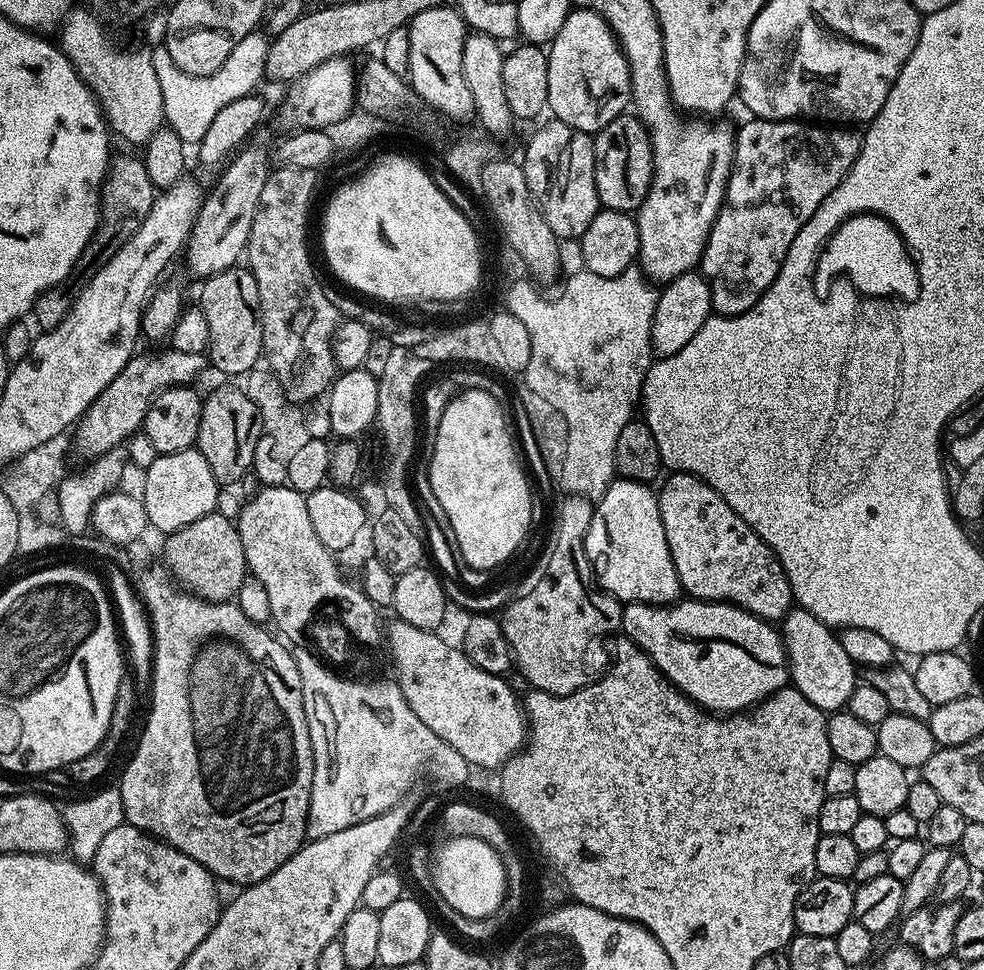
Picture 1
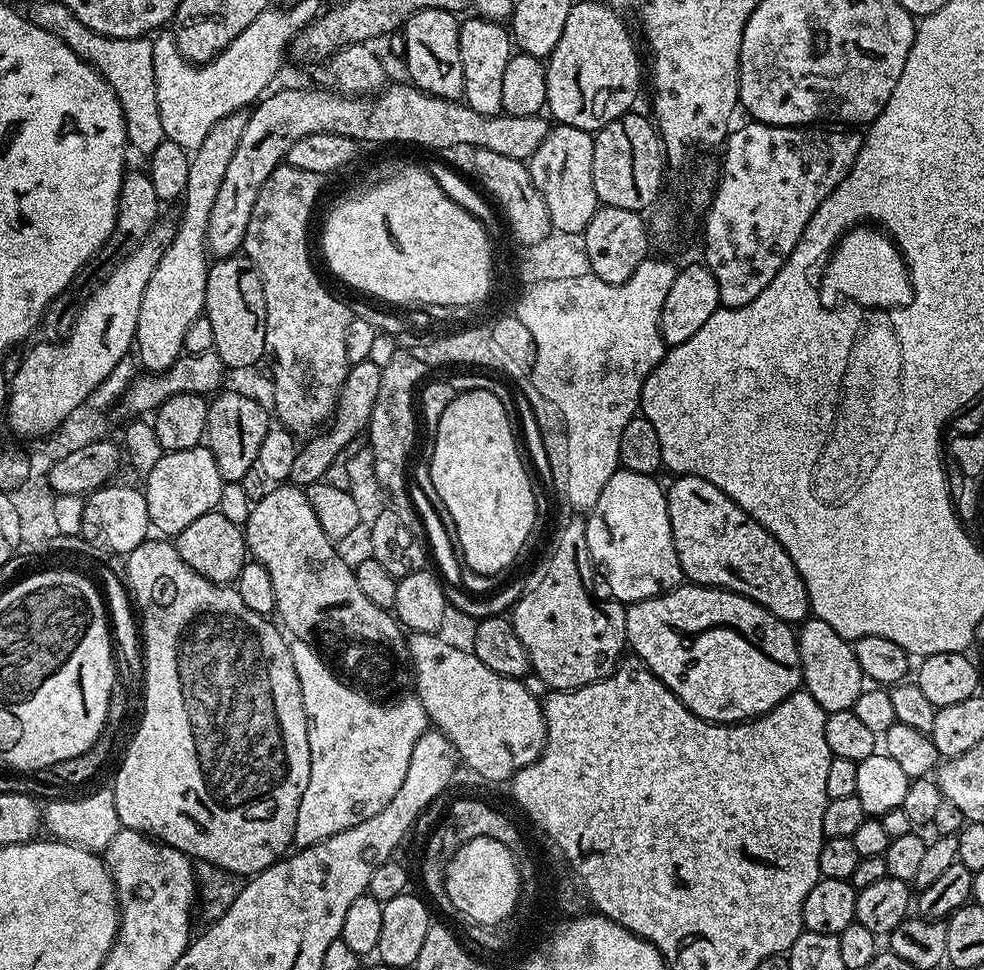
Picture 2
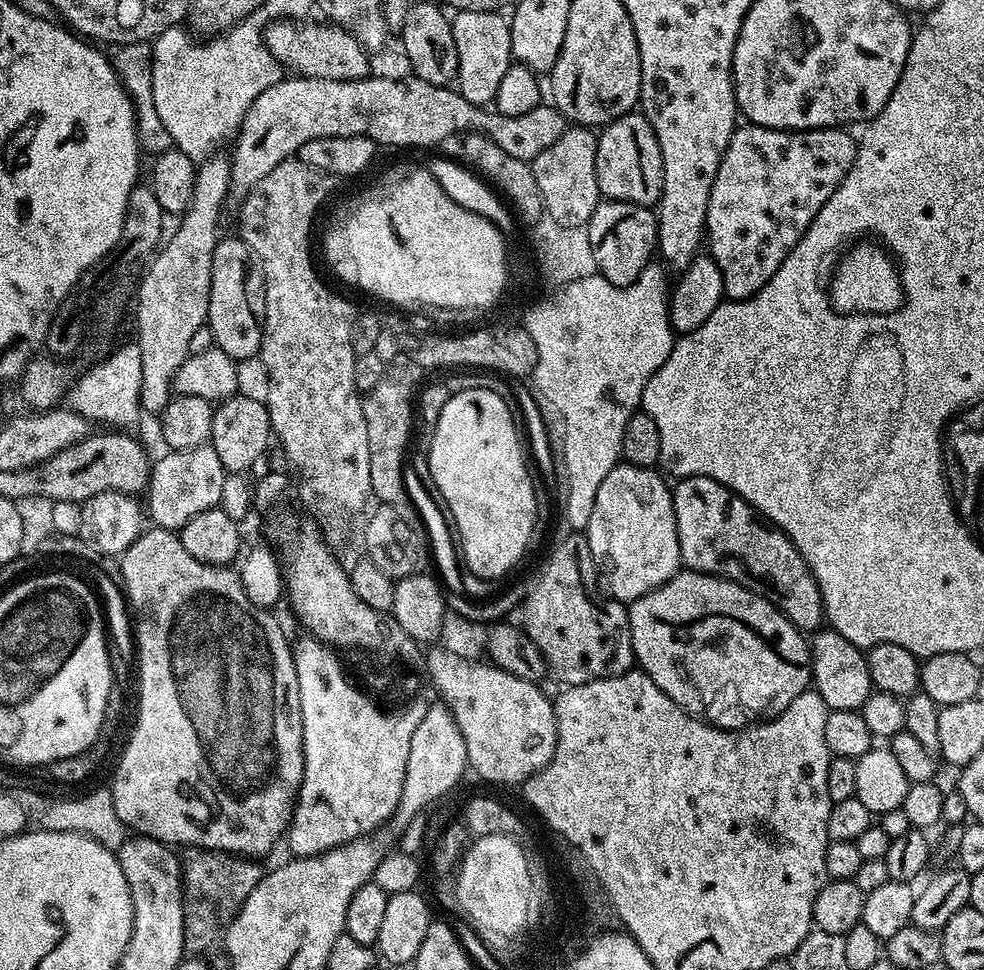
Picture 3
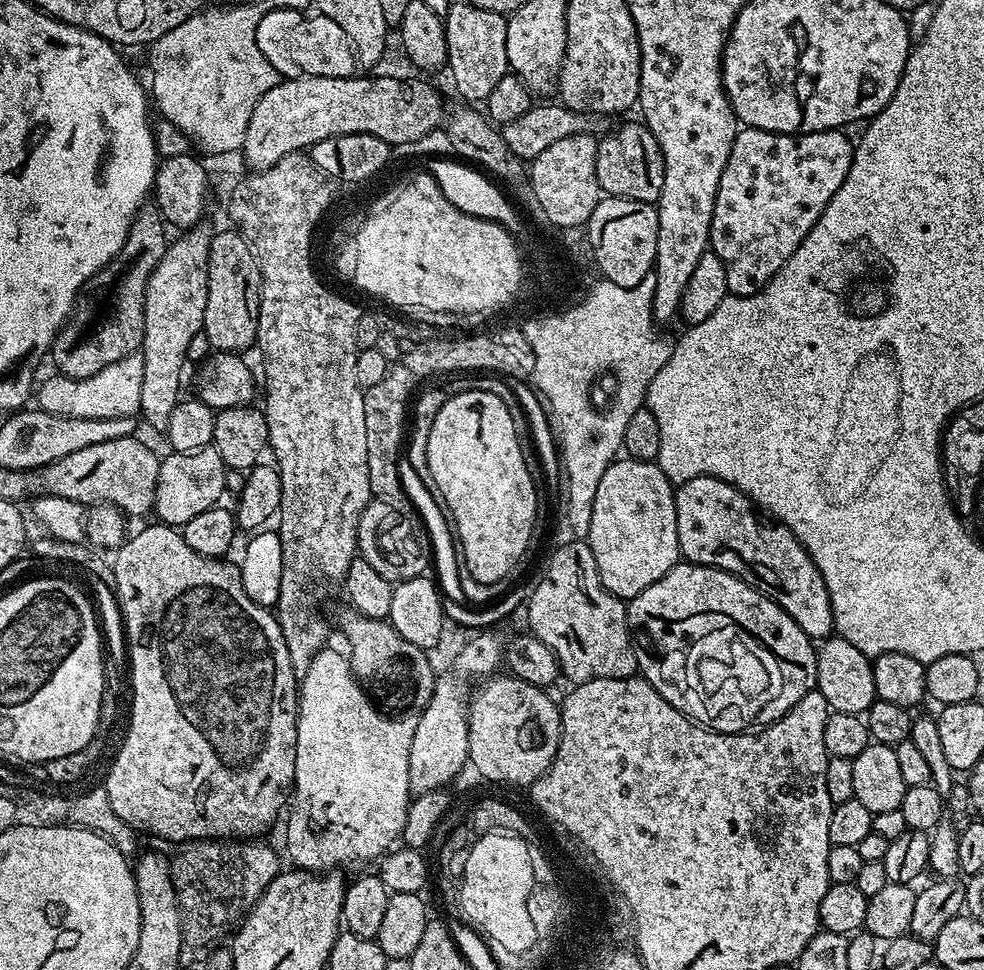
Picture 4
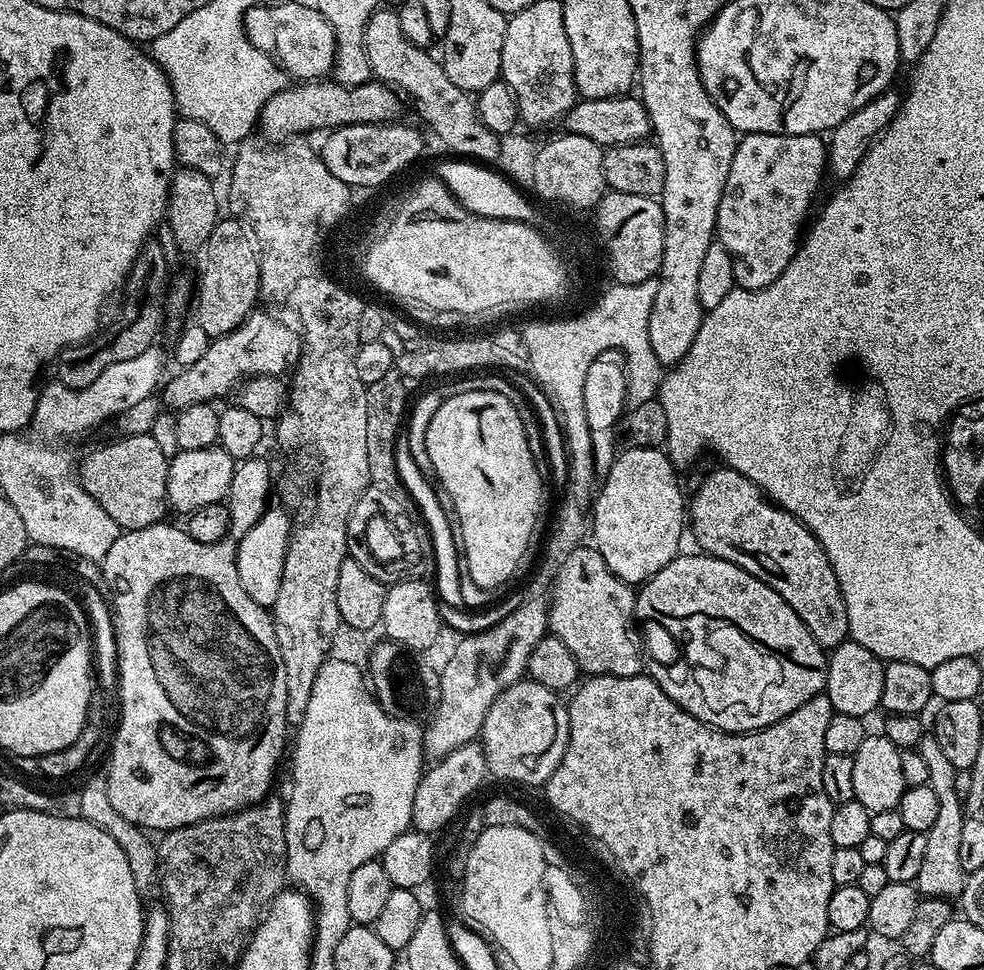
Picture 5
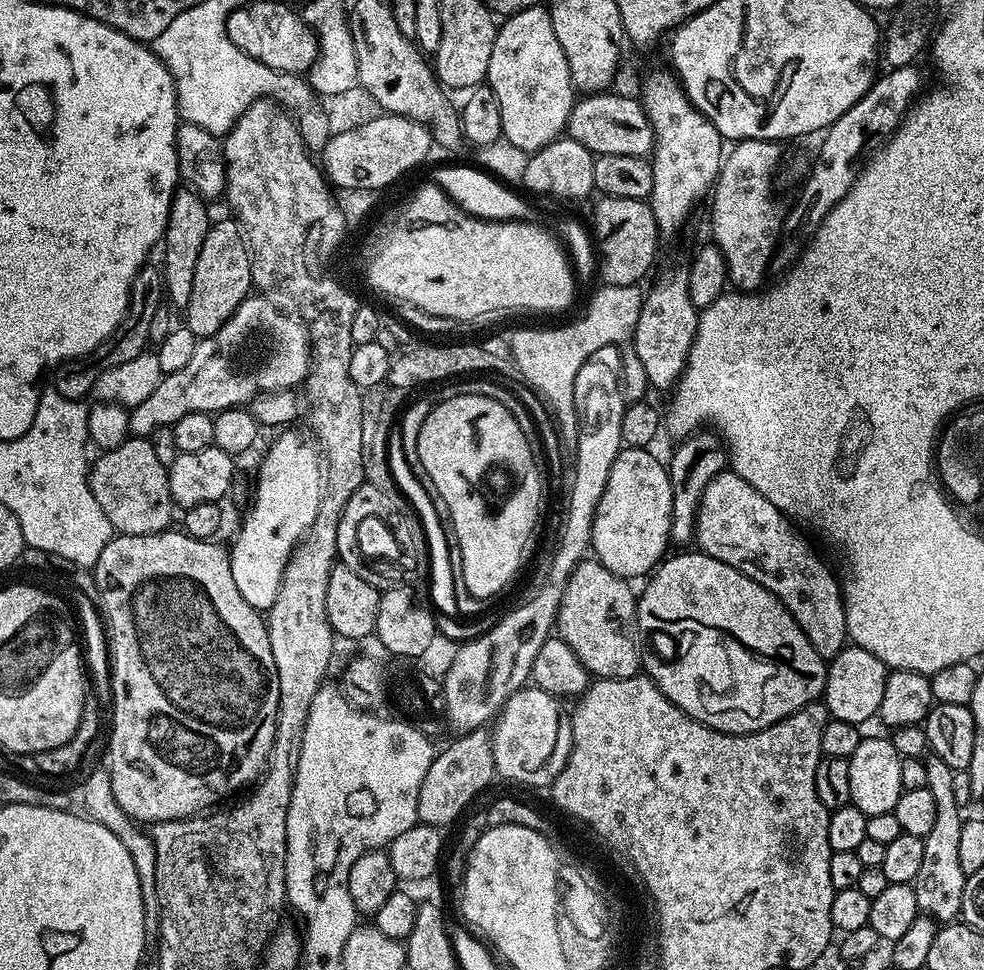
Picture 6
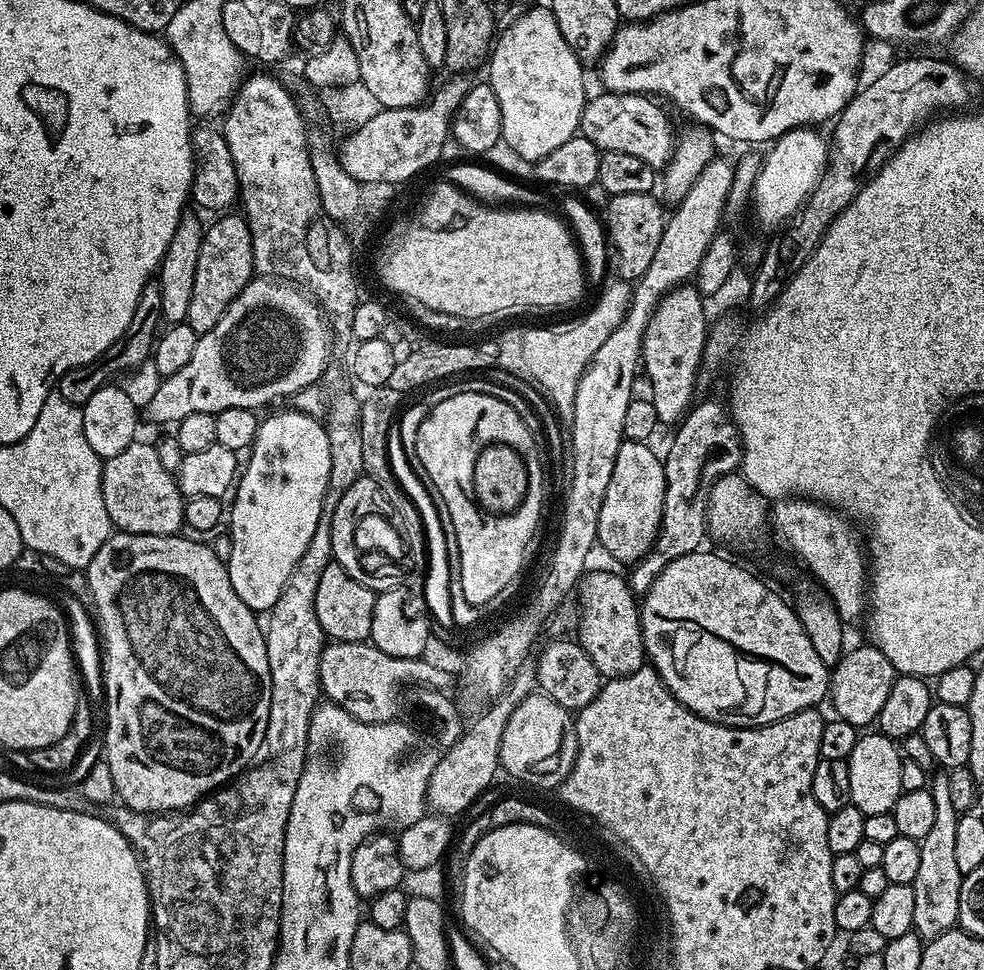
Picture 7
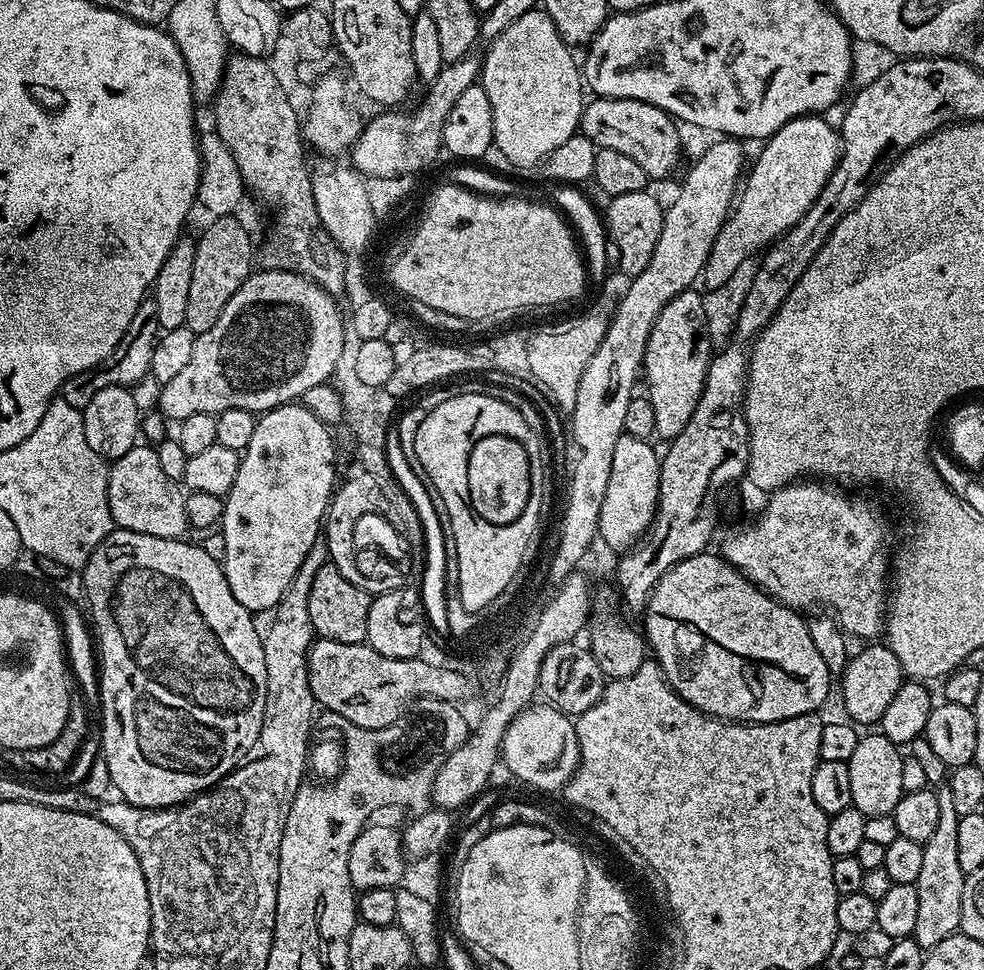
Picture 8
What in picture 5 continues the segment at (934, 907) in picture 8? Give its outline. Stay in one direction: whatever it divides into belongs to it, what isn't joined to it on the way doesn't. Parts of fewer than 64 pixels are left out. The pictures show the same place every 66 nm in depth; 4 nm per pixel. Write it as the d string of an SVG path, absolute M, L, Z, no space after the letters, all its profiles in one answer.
M926 734L920 740L918 750L930 770L930 778L927 783L934 790L934 794L938 794L938 818L935 820L934 826L930 826L930 830L927 832L926 858L922 858L922 870L918 870L914 883L921 897L956 898L963 893L966 879L959 852L962 826L966 819L965 805L954 790L954 778L958 769L948 761L946 754L942 751L942 746L938 746L935 735Z

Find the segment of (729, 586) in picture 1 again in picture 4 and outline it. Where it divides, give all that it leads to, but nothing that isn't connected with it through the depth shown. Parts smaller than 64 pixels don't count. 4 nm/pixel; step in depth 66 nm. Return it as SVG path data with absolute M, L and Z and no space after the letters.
M713 476L690 478L675 489L675 494L680 554L687 563L721 568L742 578L782 606L813 642L833 635L826 582L802 542L785 524L761 514L745 492Z

